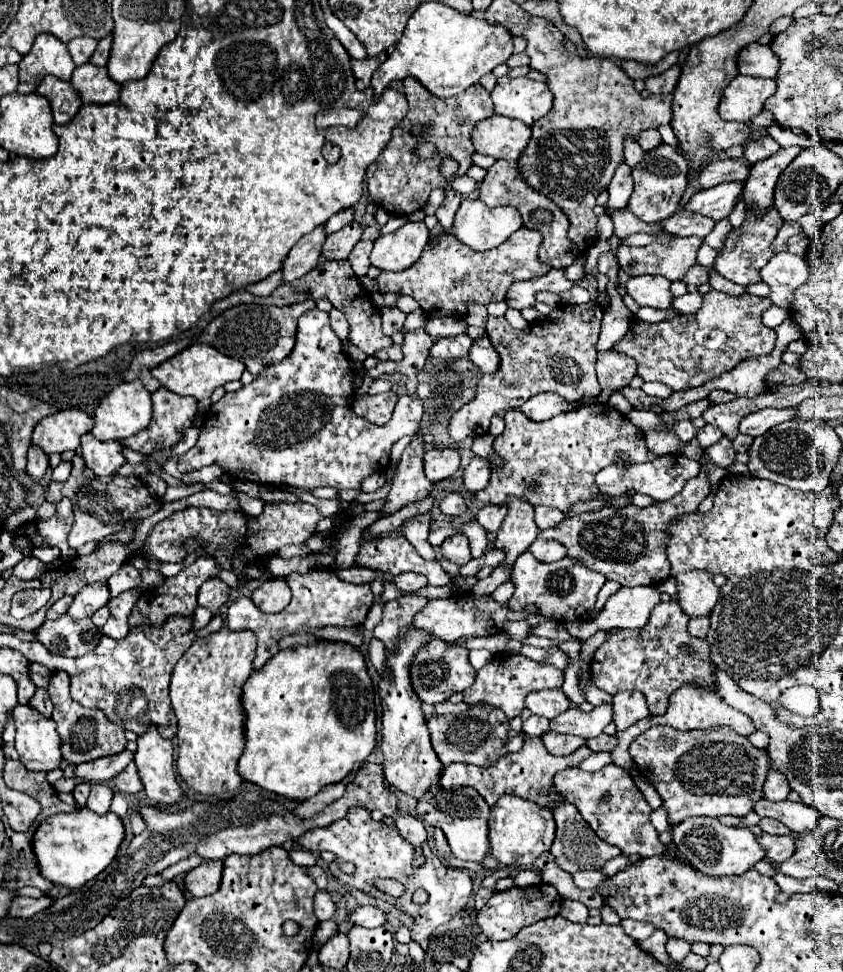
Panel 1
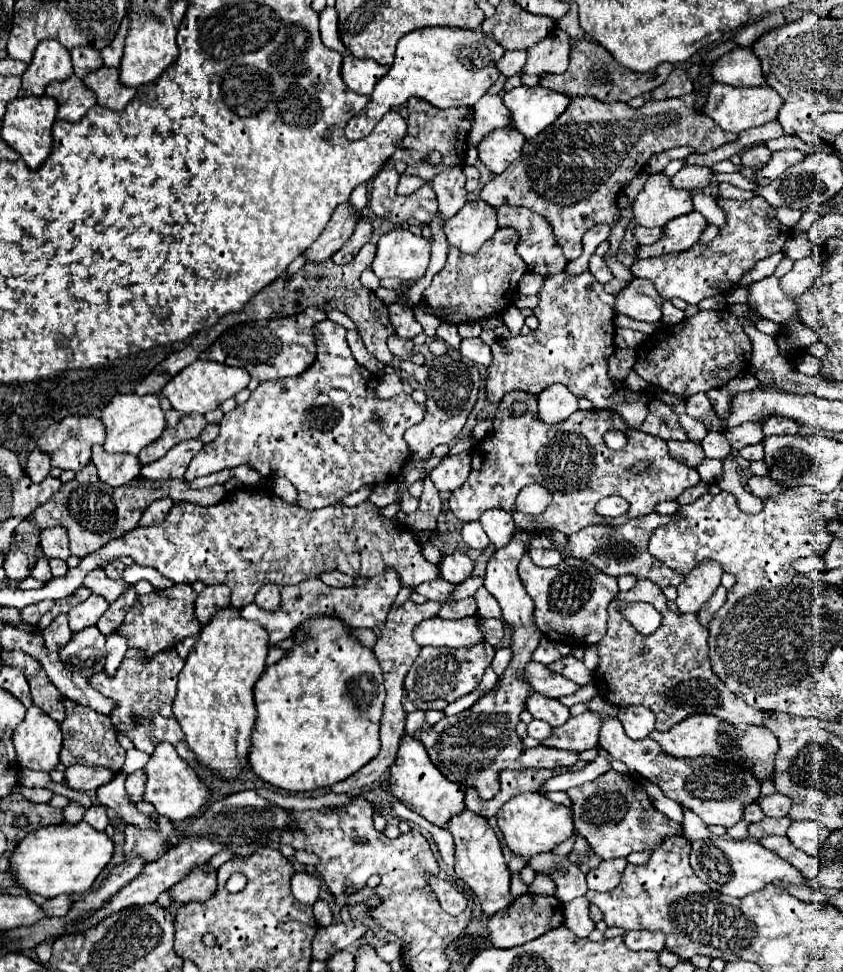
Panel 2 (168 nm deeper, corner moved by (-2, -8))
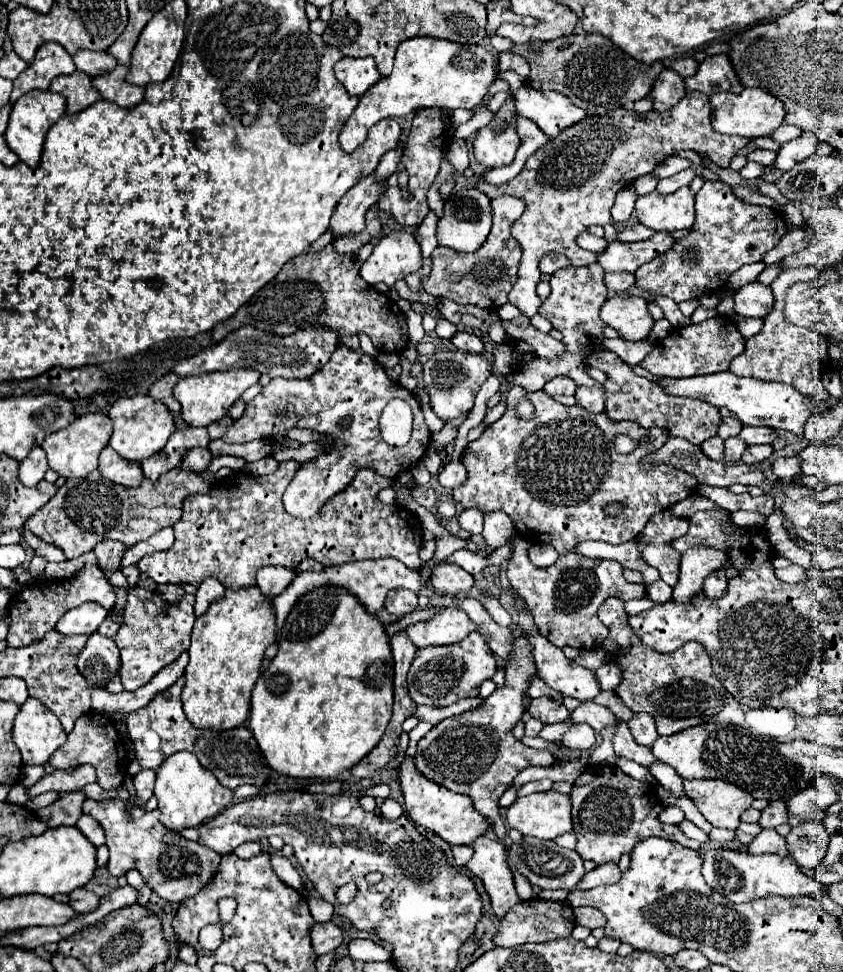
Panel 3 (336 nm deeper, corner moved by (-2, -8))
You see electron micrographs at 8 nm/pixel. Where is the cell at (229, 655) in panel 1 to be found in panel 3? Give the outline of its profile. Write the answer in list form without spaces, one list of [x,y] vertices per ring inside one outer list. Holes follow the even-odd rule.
[[[248,587],[244,591],[228,591],[226,595],[208,607],[204,615],[200,615],[192,629],[190,643],[190,663],[184,671],[186,685],[182,689],[182,705],[186,719],[196,729],[210,731],[230,731],[244,725],[250,717],[250,693],[254,689],[256,679],[260,677],[260,665],[264,659],[264,651],[268,645],[276,641],[276,625],[272,619],[272,603],[260,595],[258,587]]]

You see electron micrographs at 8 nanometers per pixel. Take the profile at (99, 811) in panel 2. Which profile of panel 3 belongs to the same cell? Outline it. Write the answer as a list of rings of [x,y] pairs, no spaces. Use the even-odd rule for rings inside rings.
[[[82,815],[82,819],[76,823],[76,827],[96,845],[100,847],[104,843],[104,829],[100,827],[100,823],[96,823],[96,819],[92,819],[90,815]]]

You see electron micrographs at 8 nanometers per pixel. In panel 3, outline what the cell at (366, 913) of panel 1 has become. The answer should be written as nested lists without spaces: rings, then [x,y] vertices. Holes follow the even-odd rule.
[[[328,921],[328,923],[316,923],[312,927],[310,937],[312,937],[312,947],[314,947],[316,955],[334,953],[340,947],[340,943],[344,941],[342,929],[336,923],[332,923],[332,921]]]

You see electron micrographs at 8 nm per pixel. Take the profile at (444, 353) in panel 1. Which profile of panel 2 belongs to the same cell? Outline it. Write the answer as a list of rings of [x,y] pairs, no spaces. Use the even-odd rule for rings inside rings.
[[[442,323],[438,327],[438,331],[436,331],[436,337],[442,339],[446,345],[450,345],[454,349],[458,349],[460,347],[460,341],[462,341],[462,337],[456,331],[456,325],[452,325],[452,323]]]

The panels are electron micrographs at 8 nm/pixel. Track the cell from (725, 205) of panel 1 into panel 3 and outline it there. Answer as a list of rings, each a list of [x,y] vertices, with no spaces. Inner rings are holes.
[[[668,231],[654,233],[650,239],[638,241],[638,243],[616,241],[616,243],[610,243],[602,255],[598,255],[598,263],[602,265],[604,271],[634,273],[640,265],[650,263],[658,255],[672,249],[674,243],[676,239]]]

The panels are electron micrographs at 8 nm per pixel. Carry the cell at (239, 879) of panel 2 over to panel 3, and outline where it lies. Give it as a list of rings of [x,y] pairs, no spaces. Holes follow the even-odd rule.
[[[244,843],[244,845],[240,845],[240,847],[234,851],[234,855],[236,855],[238,859],[248,859],[248,857],[258,855],[258,853],[262,853],[260,843]]]

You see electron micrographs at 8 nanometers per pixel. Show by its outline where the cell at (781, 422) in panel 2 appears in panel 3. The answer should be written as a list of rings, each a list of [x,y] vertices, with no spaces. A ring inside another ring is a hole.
[[[742,427],[740,439],[744,439],[748,445],[762,445],[778,441],[778,433],[770,427]]]

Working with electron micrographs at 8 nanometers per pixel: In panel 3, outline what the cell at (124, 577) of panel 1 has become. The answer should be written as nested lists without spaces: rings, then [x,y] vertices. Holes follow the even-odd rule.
[[[86,565],[84,573],[70,577],[66,581],[54,583],[54,587],[44,587],[42,581],[36,581],[34,585],[28,585],[22,593],[12,595],[10,605],[8,605],[8,615],[10,615],[10,631],[8,631],[8,645],[10,647],[24,647],[30,645],[34,641],[40,641],[46,631],[54,629],[56,621],[72,607],[78,607],[86,601],[96,601],[100,603],[104,609],[114,609],[116,603],[116,593],[114,587],[108,583],[108,579],[104,577],[104,573],[96,567],[96,565]]]

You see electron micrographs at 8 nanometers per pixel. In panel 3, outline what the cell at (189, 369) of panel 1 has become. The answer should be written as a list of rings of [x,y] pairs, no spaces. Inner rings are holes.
[[[236,369],[236,371],[212,371],[196,377],[182,377],[174,387],[174,399],[182,405],[182,419],[192,427],[206,427],[212,421],[224,417],[234,401],[254,383],[258,383],[260,373],[252,369]]]

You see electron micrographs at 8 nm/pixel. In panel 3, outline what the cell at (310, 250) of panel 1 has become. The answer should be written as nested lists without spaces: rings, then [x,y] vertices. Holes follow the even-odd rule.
[[[370,175],[346,191],[330,221],[334,239],[342,235],[356,235],[364,229],[364,215],[378,201],[384,183],[386,181],[376,181],[374,175]]]

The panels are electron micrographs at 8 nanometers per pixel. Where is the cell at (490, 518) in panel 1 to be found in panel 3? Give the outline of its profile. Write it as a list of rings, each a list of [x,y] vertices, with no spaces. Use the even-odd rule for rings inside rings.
[[[502,511],[484,513],[482,537],[488,543],[488,547],[498,549],[498,547],[506,545],[512,535],[516,535],[516,529],[514,529],[514,523],[508,515],[504,515]]]

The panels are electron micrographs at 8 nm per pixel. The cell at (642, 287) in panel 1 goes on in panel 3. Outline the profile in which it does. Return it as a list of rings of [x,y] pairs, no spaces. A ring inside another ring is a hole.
[[[626,293],[610,297],[604,303],[600,317],[606,325],[614,327],[622,339],[628,341],[646,339],[654,325],[654,319],[648,311],[648,301],[644,297],[630,297]]]

